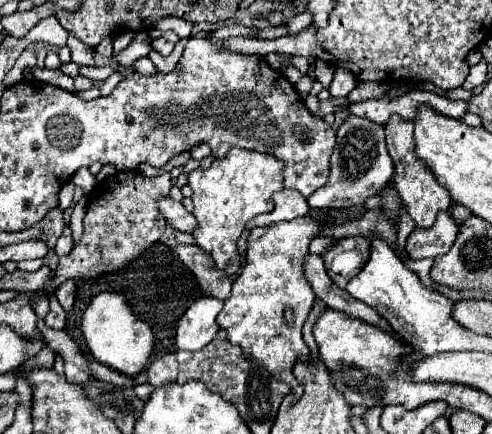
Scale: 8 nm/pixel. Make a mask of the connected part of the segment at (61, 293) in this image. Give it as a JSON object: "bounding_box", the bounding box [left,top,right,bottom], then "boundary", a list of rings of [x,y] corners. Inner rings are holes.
{"bounding_box":[55,280,76,314],"boundary":[[[72,280],[66,281],[55,291],[56,298],[68,314],[73,309],[75,292],[76,284]]]}

